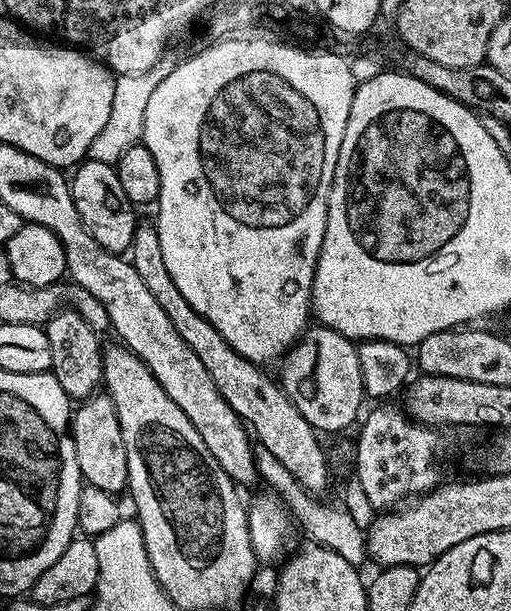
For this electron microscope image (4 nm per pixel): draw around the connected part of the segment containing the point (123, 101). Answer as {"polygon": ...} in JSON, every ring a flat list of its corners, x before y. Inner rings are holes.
{"polygon":[[167,49,160,55,159,61,151,69,144,73,117,75,115,77,115,94,111,105,111,117,103,127,103,132,95,137,91,143,91,149,88,150,87,157,97,161,103,161,104,164,115,165,127,149,142,140,143,117,145,116,147,104,151,99,152,93,158,87,159,83,166,80,170,75,178,72,178,65,181,61,180,55]]}

